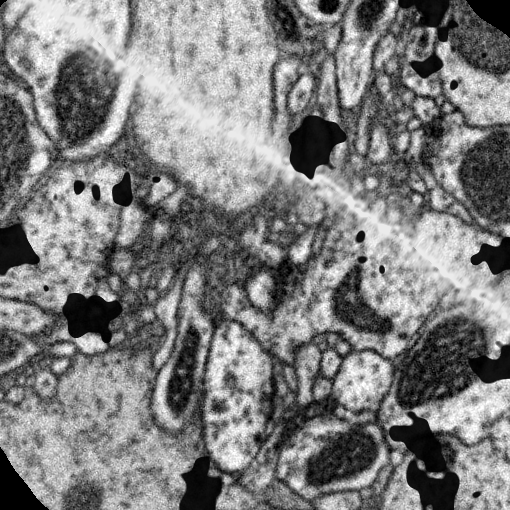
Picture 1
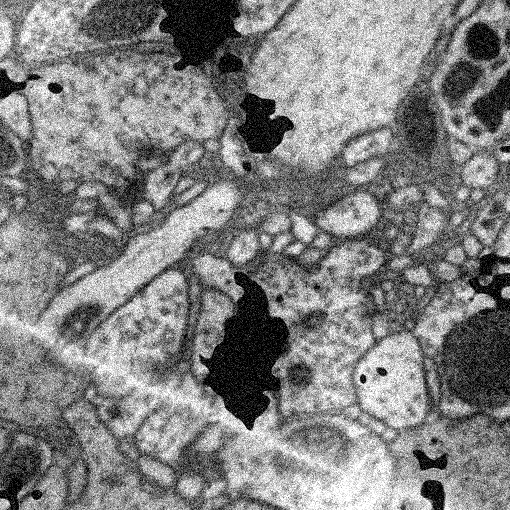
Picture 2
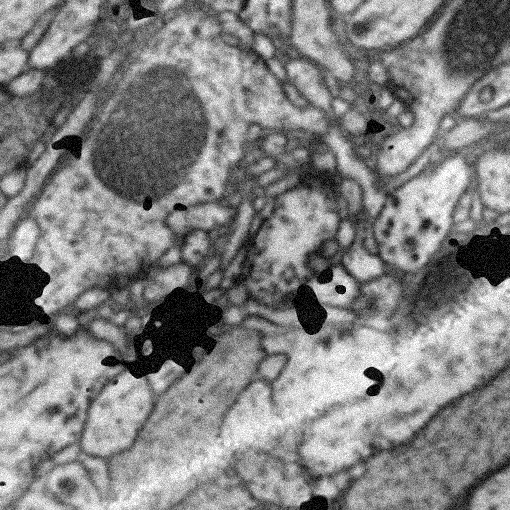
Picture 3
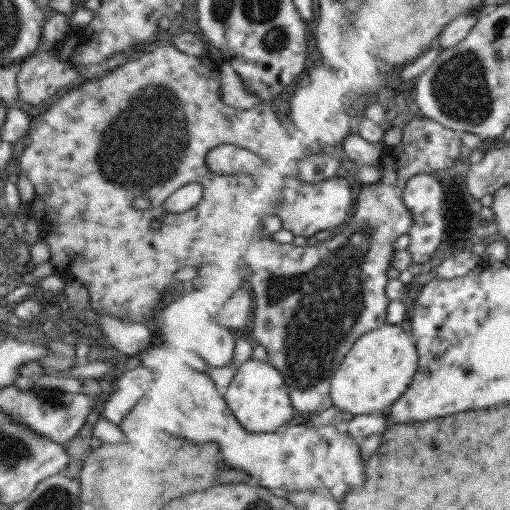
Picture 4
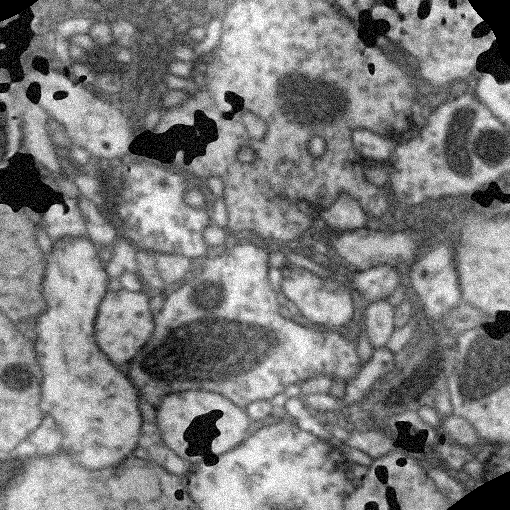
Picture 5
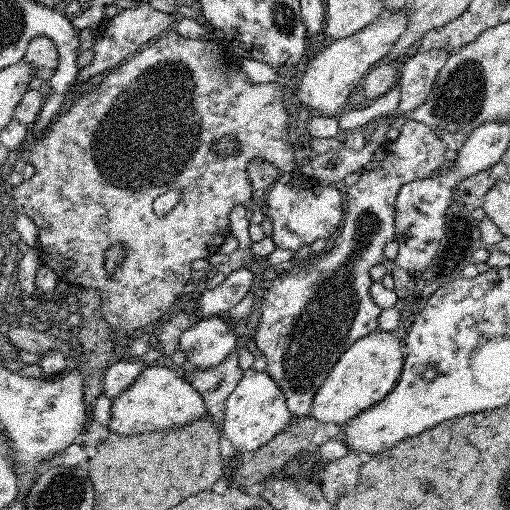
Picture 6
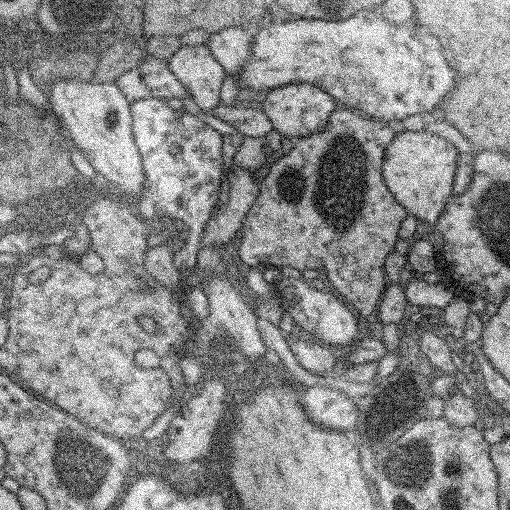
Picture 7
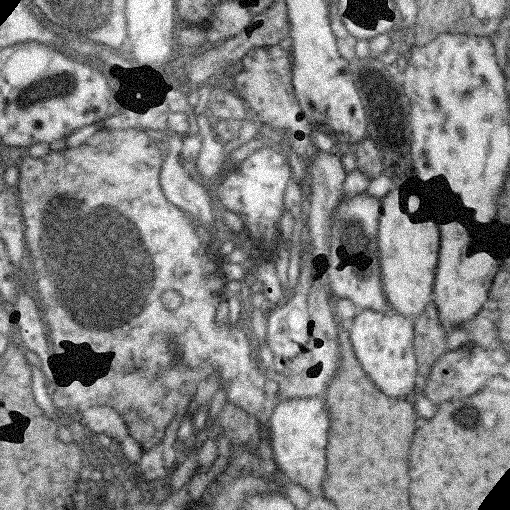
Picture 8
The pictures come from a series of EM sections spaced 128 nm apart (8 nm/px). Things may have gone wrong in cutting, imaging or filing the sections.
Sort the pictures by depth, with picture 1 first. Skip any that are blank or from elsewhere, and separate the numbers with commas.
1, 2, 7, 5, 4, 6, 8, 3

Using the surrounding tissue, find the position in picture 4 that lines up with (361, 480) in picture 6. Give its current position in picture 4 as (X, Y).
(366, 470)

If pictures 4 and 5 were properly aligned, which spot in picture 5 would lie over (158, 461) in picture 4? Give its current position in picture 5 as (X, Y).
(16, 267)

